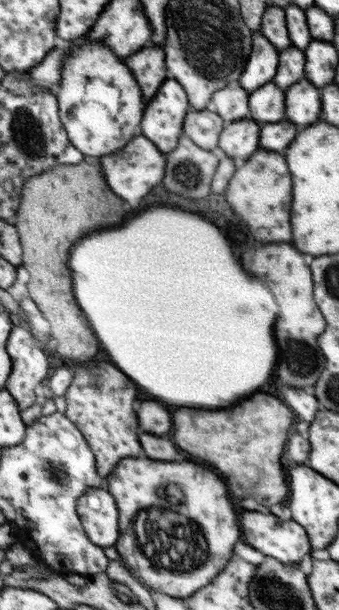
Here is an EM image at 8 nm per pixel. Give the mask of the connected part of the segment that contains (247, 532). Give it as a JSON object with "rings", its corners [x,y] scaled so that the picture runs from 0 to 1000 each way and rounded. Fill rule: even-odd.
{"rings":[[[720,838],[708,844],[720,857],[720,887],[773,910],[867,926],[909,910],[912,879],[867,854],[826,854],[808,844],[773,844],[761,838]]]}

